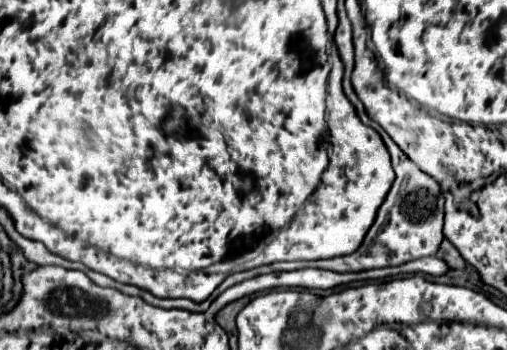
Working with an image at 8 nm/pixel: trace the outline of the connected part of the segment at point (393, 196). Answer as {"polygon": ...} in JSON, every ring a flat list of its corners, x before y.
{"polygon":[[377,131,381,135,381,139,385,141,391,159,393,159,393,167,397,173,397,179,391,187,391,191,387,193,383,205,379,207,377,219,371,225,367,237,363,239,361,247,345,257,333,257,333,259,319,259,319,261,291,261,291,263,273,263,273,265,263,265,263,267,255,267,249,271,241,271,235,275,229,275,215,291,213,295,221,295,225,289,233,287,235,283,241,283,245,279,263,275,263,273,275,273,275,271,291,271,291,269,303,269,303,267,319,267,319,269,331,269,331,271,339,271,339,273,349,273,349,271,367,271,367,269,381,269,381,267,391,267,391,265,401,265,413,259,421,259,421,257,429,257,435,255,441,241,443,241,443,195,439,189,439,183,427,175,425,171,419,171,419,167,399,149,399,145,383,131]]}

